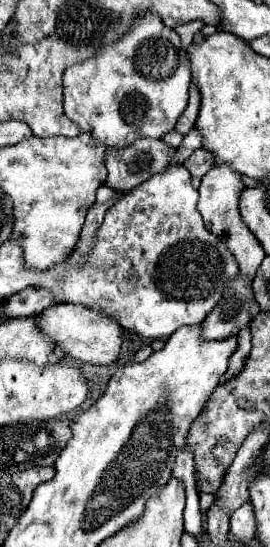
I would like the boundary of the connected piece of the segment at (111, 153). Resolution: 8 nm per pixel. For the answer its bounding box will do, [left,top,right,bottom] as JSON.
[105,139,175,191]

